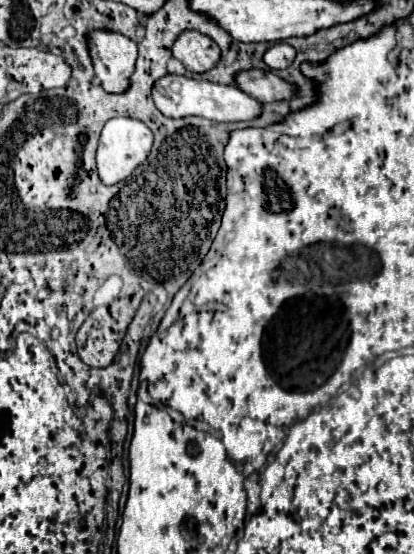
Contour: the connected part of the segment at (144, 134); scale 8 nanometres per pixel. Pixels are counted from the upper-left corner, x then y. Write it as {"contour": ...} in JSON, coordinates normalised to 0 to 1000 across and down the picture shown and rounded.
{"contour":[[[280,211],[266,215],[242,244],[242,262],[237,262],[237,276],[232,276],[232,291],[237,291],[237,312],[251,334],[275,334],[285,327],[300,327],[333,298],[343,298],[362,276],[367,265],[367,236],[333,215],[314,215],[314,211]]]}

